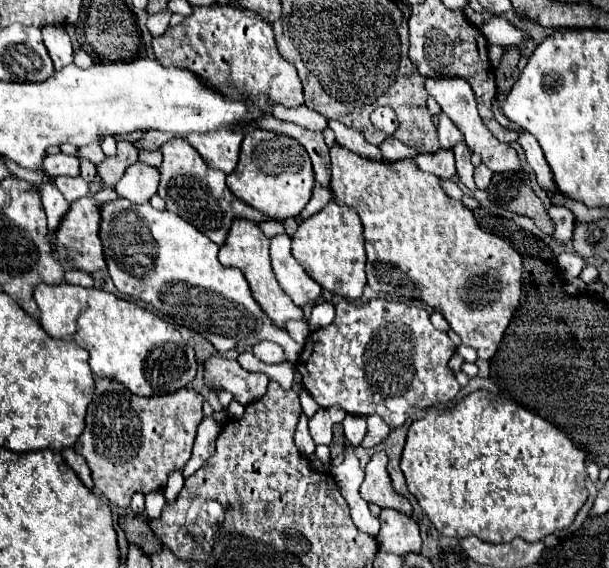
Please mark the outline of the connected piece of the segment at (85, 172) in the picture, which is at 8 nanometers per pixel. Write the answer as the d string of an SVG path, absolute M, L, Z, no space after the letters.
M82 159L80 162L81 177L89 182L89 193L93 195L100 190L100 186L94 183L95 176L97 175L96 166L87 159Z

